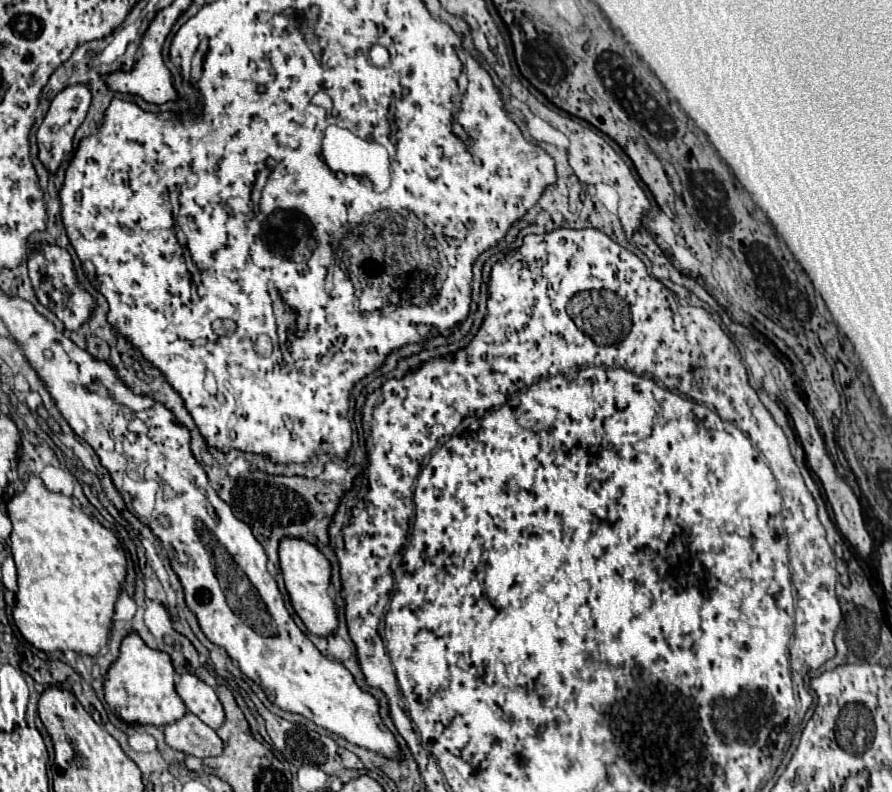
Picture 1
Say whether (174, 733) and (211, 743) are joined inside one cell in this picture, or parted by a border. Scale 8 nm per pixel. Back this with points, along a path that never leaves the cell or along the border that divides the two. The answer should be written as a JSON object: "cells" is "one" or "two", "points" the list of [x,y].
{"cells":"one","points":[[189,743]]}

